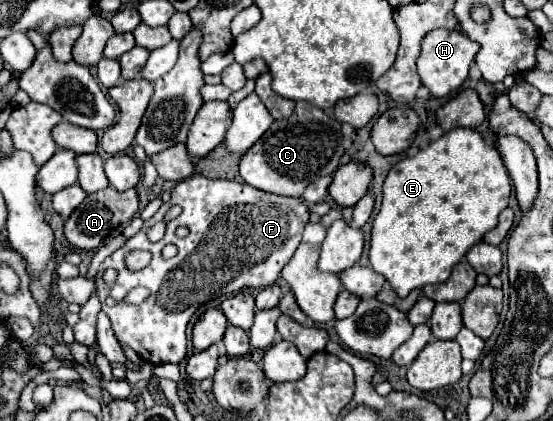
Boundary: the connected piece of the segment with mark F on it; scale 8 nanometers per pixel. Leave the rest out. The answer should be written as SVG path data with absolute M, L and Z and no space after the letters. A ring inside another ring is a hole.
M193 174L187 180L177 182L171 188L169 202L165 202L133 238L129 238L101 264L101 268L113 268L117 272L117 280L111 288L105 286L103 278L99 276L101 306L107 316L111 306L111 322L117 342L135 350L145 362L179 364L187 354L185 328L197 308L207 304L209 298L235 294L241 288L275 284L279 272L295 254L307 220L307 204L303 204L301 198L275 196L249 184L213 180L203 174ZM173 204L179 204L183 212L175 220L167 222L167 232L157 244L175 244L177 248L181 246L181 252L171 258L173 264L147 264L143 270L129 272L123 264L123 256L135 248L147 250L149 226L153 226L155 220L163 220L167 208ZM181 224L191 230L183 240L175 236L175 228ZM179 260L183 260L183 264L179 264ZM135 286L145 286L151 290L151 294L141 306L127 306L123 298Z

